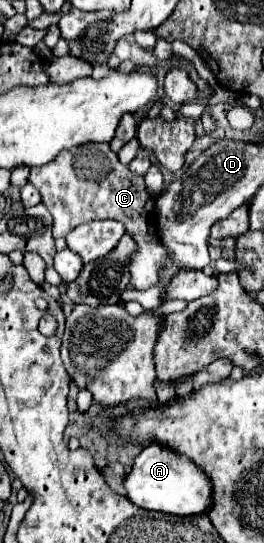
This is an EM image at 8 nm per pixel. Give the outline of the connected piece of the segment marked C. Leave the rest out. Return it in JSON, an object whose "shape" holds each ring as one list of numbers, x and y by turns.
{"shape":[[64,150,46,166,36,166,30,169,28,181,42,194,42,204,50,210,54,218,54,238,66,236,78,224,90,220,118,220,126,226,126,232,136,236,140,246,138,254,132,256,130,262,130,282,138,290,146,290,154,286,160,278,160,272,168,262,168,248,158,240,158,228,154,222,154,200,146,190,144,176,132,174,130,168,118,160,112,162,110,172,106,174,76,174,76,152]]}

